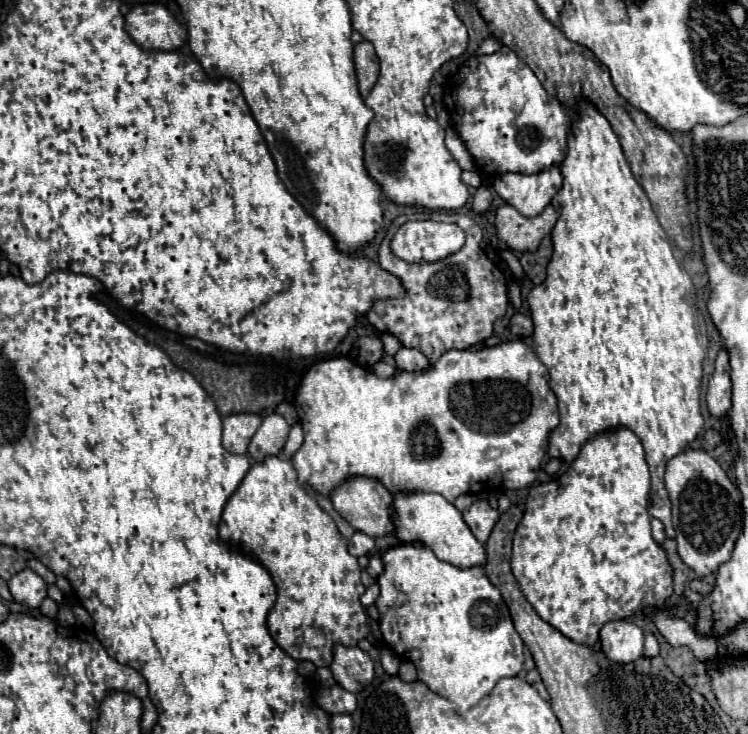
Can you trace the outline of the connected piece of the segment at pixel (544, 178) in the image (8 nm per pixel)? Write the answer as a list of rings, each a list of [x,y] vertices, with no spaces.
[[[552,167],[538,175],[504,173],[494,181],[496,193],[524,217],[536,217],[542,213],[542,209],[560,191],[560,187],[562,173],[558,167]]]

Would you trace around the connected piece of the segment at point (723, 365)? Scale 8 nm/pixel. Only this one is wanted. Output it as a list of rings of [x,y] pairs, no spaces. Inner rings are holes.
[[[726,347],[718,351],[716,371],[708,383],[706,403],[712,415],[722,417],[732,405],[732,383],[730,383],[730,353]]]

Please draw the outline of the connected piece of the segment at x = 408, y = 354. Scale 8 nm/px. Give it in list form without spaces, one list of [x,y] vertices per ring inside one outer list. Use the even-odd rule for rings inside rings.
[[[402,347],[394,355],[394,361],[396,361],[396,367],[402,371],[424,371],[430,365],[428,359],[418,349],[408,349],[408,347]]]

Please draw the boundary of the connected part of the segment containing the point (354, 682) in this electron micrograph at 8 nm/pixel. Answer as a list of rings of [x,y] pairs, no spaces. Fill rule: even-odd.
[[[334,645],[334,659],[330,663],[334,679],[350,693],[362,691],[374,677],[374,665],[368,653],[358,647]]]

